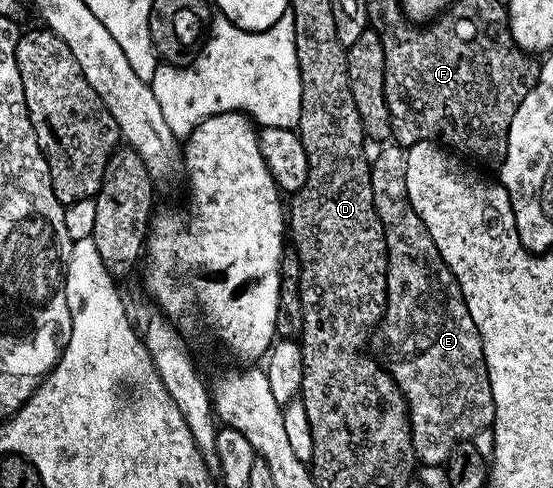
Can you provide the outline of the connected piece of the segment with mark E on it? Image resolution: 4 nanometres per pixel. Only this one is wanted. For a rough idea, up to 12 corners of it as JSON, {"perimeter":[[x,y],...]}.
{"perimeter":[[405,150],[369,168],[385,229],[375,354],[416,461],[492,427],[479,328],[407,196]]}

